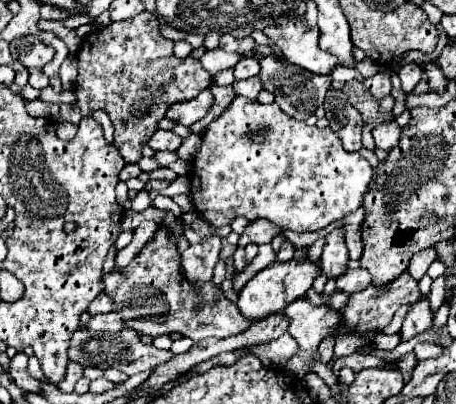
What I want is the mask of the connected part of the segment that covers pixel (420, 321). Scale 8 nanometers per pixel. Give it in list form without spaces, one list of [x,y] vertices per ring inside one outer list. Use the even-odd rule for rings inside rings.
[[[426,299],[414,303],[410,307],[410,311],[406,313],[404,317],[404,323],[402,323],[402,341],[408,341],[424,331],[428,331],[432,327],[432,313],[430,313],[430,305]]]

